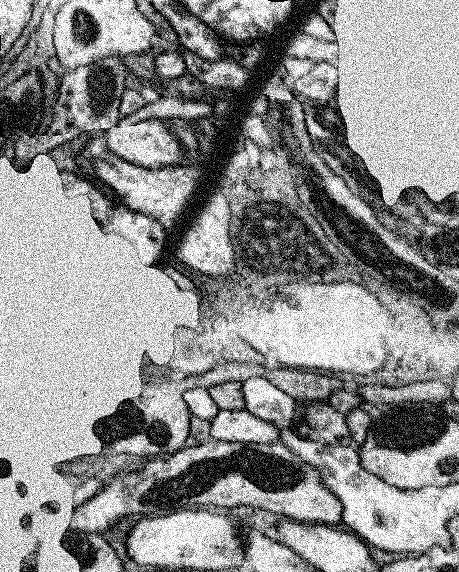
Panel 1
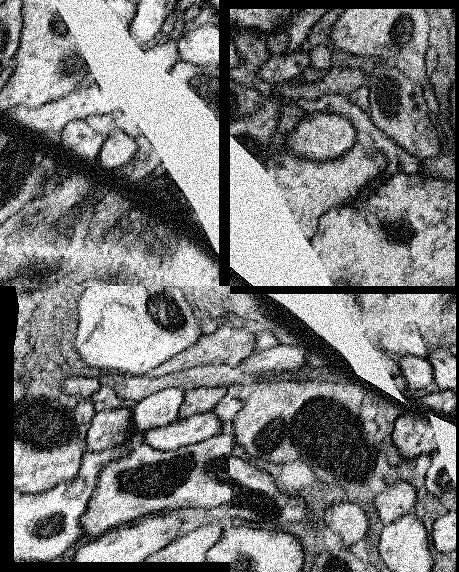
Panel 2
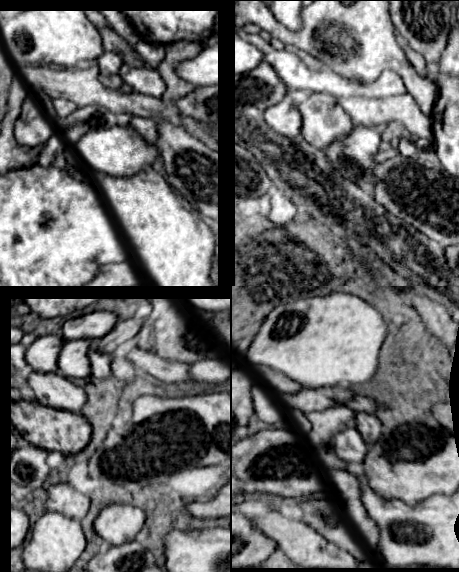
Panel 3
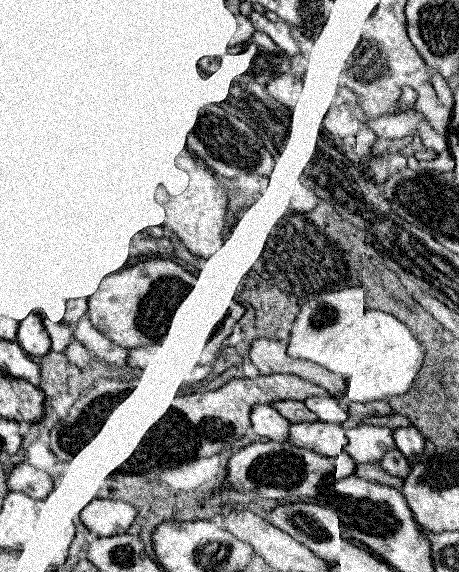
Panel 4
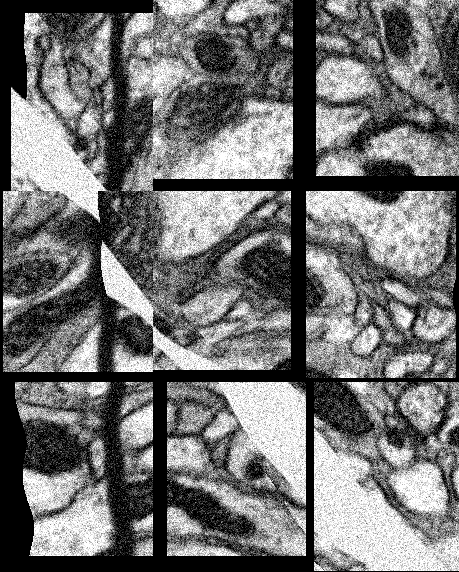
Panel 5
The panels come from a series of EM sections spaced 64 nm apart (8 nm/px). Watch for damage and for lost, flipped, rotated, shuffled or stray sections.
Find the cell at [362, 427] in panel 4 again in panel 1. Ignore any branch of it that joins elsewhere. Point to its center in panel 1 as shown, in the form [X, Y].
[342, 401]

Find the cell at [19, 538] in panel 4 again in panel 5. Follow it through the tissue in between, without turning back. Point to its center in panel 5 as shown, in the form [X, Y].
[420, 489]

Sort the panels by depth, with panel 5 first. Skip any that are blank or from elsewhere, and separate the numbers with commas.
5, 1, 2, 3, 4

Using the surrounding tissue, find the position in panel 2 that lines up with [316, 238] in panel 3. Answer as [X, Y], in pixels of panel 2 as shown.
[106, 220]

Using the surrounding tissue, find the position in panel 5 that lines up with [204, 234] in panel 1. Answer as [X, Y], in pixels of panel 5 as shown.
[193, 218]

